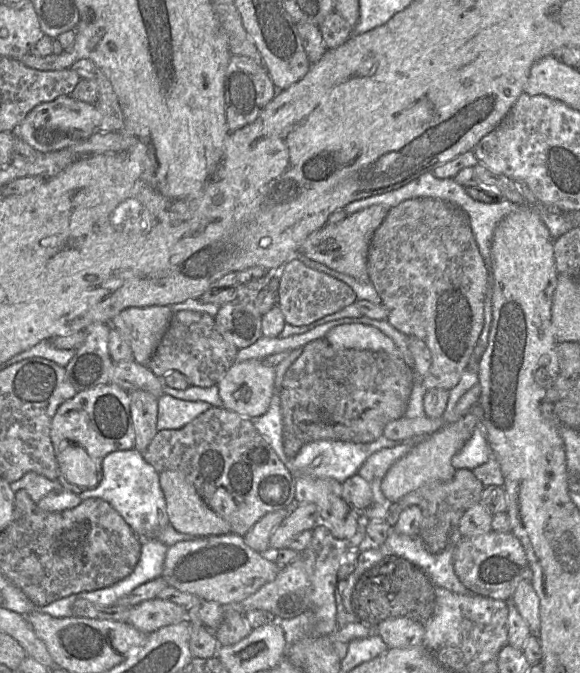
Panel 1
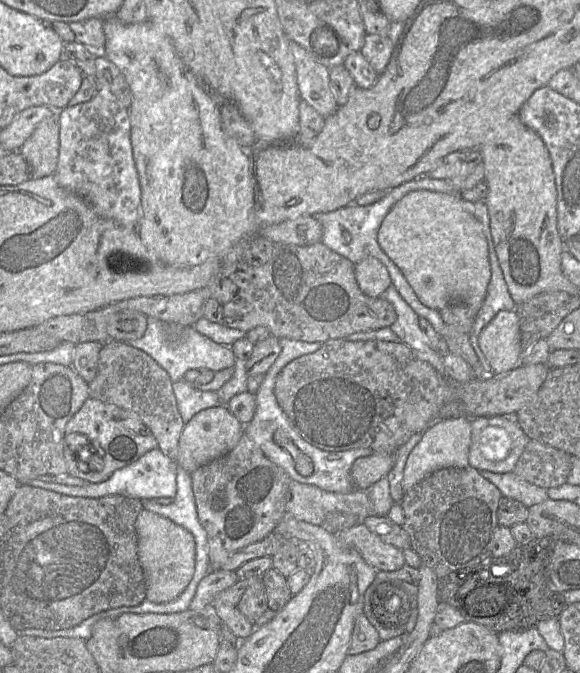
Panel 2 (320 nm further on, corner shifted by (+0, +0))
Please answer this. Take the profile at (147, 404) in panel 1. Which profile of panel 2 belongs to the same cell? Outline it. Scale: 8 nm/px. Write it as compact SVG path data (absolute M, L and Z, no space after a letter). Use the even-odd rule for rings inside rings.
M108 340L102 343L97 373L88 383L88 389L90 397L134 412L157 440L158 449L176 461L185 424L177 408L172 383L167 372L149 355L128 343Z

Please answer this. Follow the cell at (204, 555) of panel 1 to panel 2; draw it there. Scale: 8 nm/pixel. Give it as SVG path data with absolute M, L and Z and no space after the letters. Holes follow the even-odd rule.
M363 523L333 533L343 545L356 550L377 571L398 570L406 563L403 550L384 543Z

